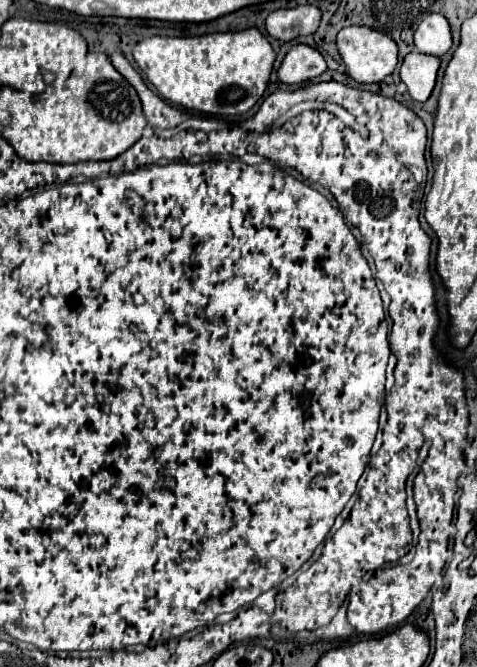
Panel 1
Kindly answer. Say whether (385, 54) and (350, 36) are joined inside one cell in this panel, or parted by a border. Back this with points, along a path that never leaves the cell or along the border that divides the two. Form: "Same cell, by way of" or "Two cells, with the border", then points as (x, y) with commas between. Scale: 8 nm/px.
Same cell, by way of (370, 41)

